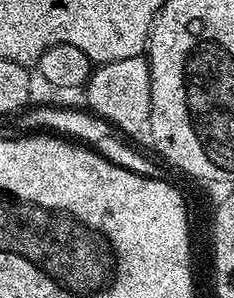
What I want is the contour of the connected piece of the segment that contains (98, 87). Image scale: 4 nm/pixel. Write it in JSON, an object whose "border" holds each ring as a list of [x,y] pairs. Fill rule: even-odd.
{"border":[[[146,55],[100,64],[85,85],[86,107],[120,133],[139,132],[151,122],[151,61]]]}

